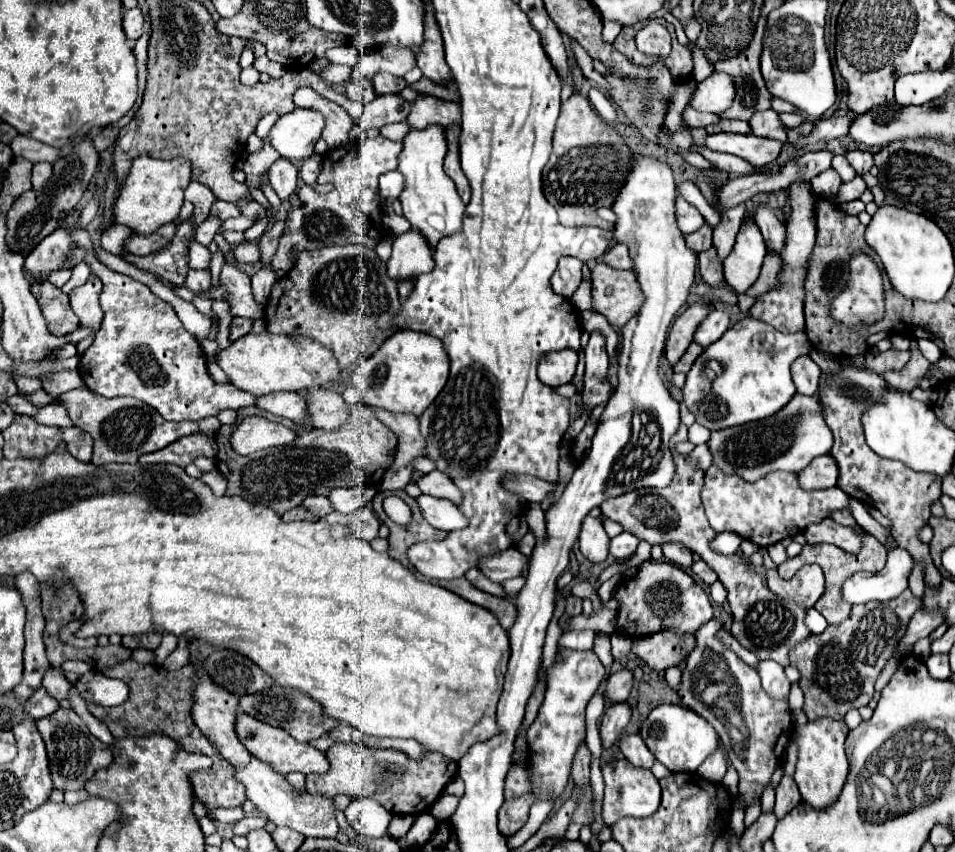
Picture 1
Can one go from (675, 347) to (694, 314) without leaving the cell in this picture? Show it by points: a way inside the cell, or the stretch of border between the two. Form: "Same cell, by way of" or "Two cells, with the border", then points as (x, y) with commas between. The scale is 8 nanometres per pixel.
Same cell, by way of (677, 347)

